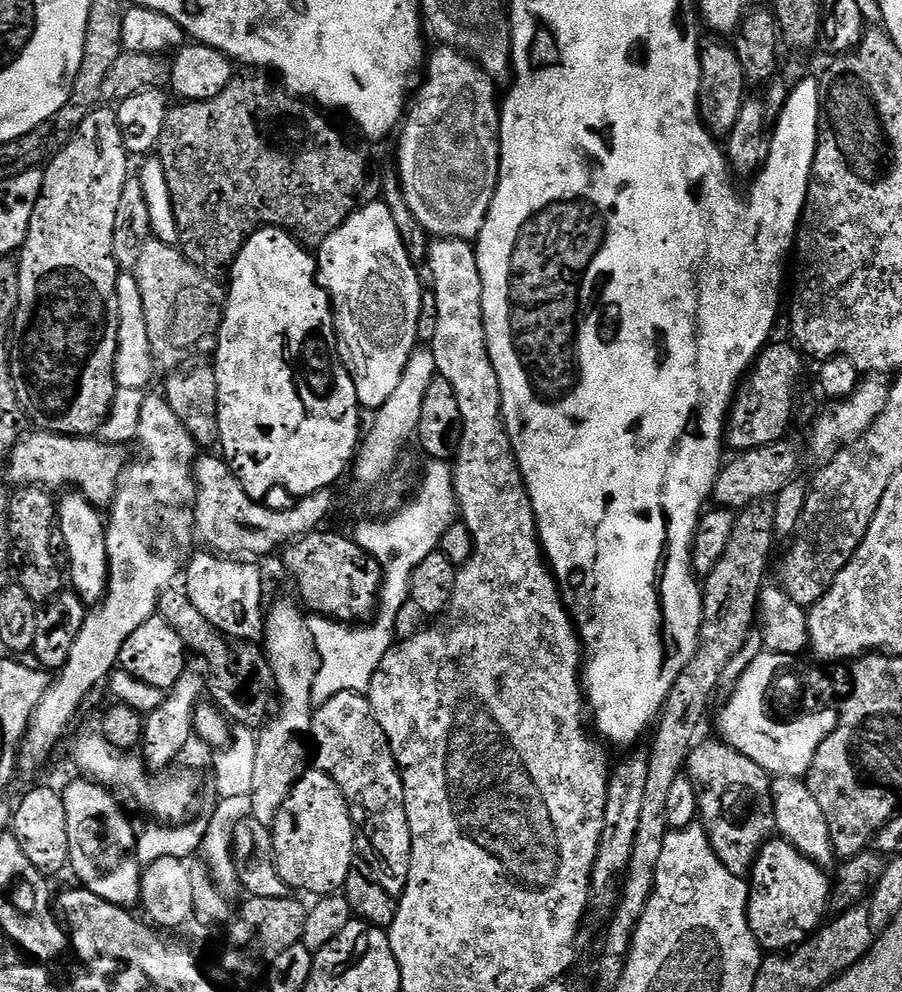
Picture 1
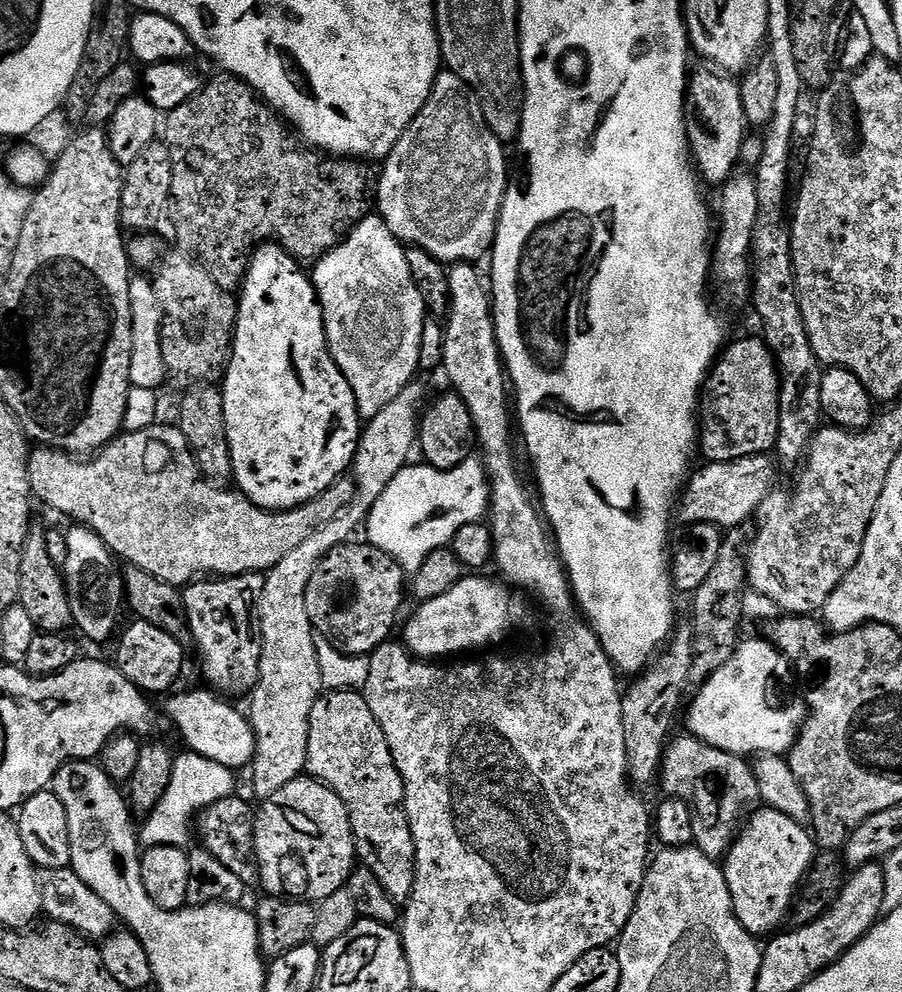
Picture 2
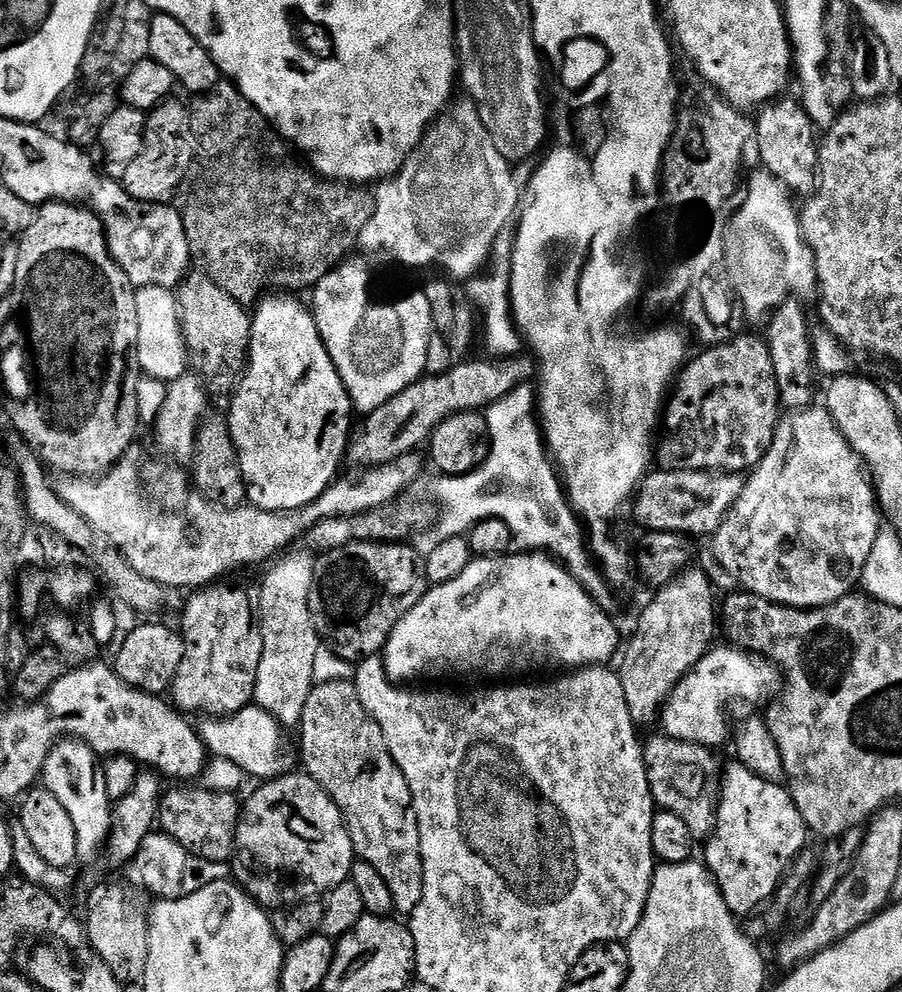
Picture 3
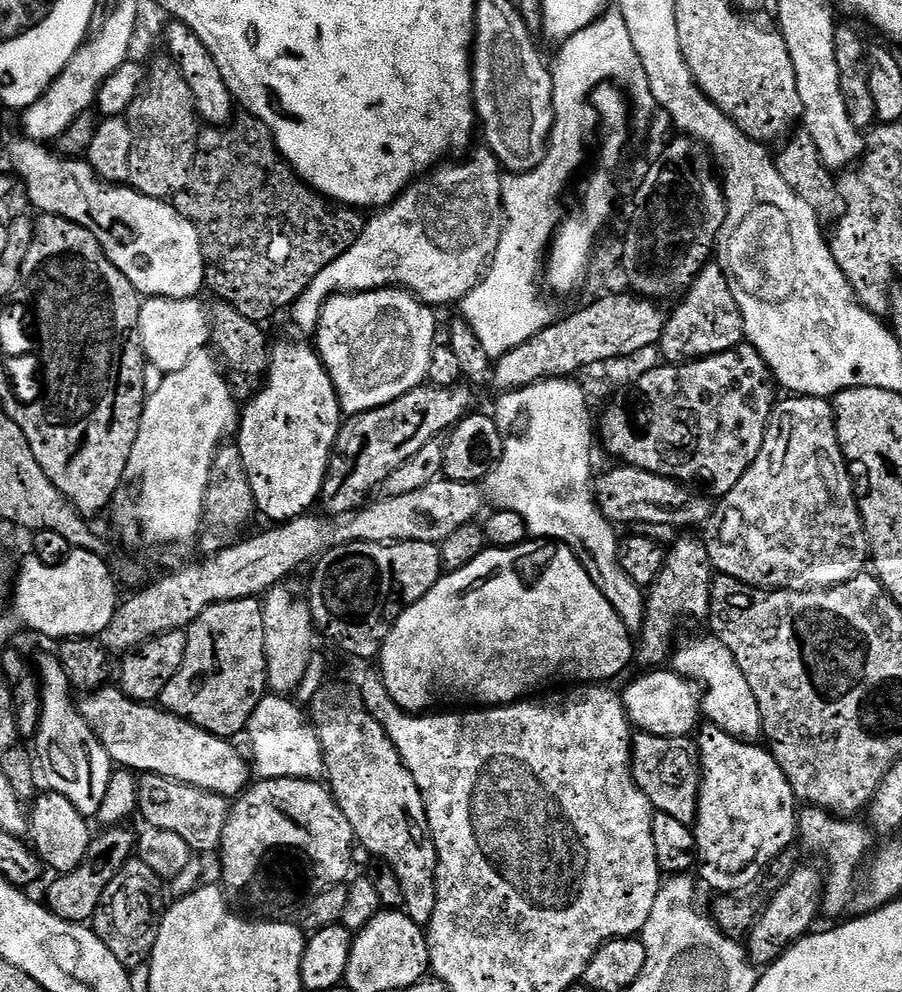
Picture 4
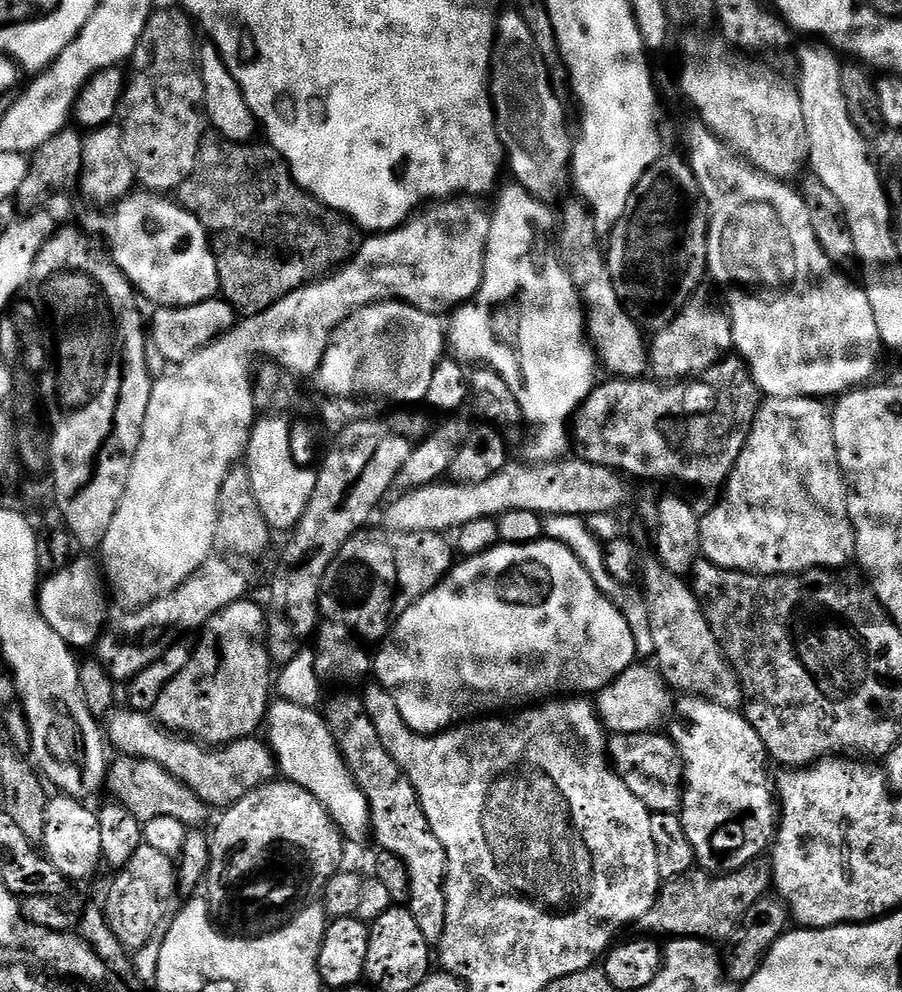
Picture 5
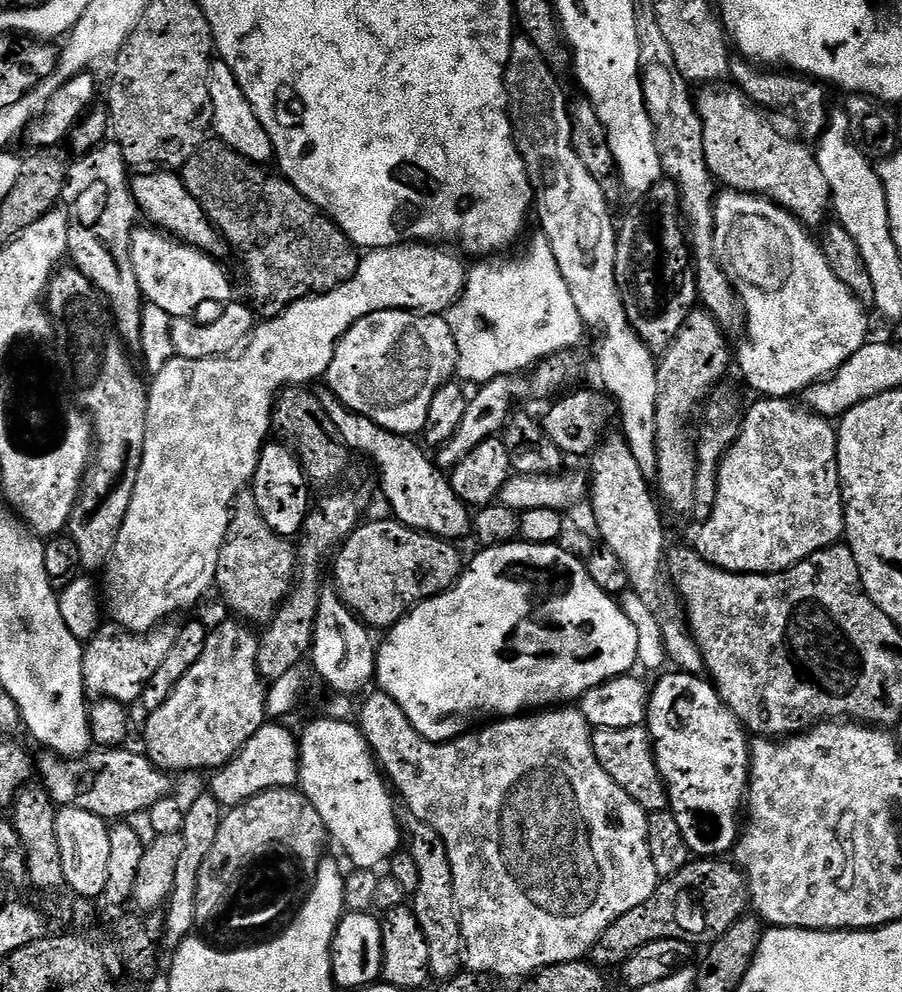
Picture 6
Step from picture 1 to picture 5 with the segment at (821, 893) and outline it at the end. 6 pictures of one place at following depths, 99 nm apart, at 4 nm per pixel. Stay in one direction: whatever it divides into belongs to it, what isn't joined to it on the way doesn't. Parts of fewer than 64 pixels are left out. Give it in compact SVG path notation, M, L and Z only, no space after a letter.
M687 694L675 701L666 724L667 735L676 744L684 763L684 799L678 813L686 838L694 846L696 863L713 876L729 876L747 864L761 859L771 849L778 827L778 801L774 791L774 772L768 769L770 757L758 730L735 708L726 708L705 696Z

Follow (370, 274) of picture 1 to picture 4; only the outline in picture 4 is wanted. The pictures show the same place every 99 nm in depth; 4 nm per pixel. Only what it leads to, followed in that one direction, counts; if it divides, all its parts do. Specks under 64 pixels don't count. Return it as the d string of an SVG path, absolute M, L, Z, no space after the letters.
M394 287L337 294L324 303L314 347L334 382L341 413L386 406L427 381L432 350L438 344L436 316L432 312L412 293Z

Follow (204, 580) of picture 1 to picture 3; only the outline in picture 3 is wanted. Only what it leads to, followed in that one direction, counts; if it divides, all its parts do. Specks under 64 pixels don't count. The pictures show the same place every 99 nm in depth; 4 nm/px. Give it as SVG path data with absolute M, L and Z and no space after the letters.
M220 582L215 586L202 588L191 593L188 605L184 608L184 628L182 635L184 637L184 653L182 654L182 666L178 666L178 674L172 679L170 689L170 700L181 713L193 714L192 712L201 712L200 716L204 718L228 717L240 712L243 708L253 703L256 694L256 679L258 678L258 662L262 662L262 634L260 633L260 621L258 619L258 600L248 588L231 588L230 585Z

